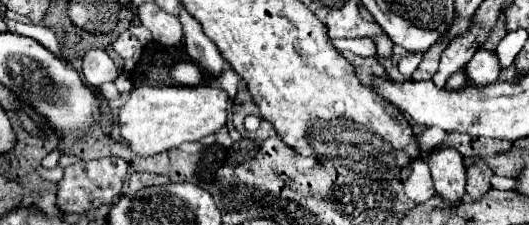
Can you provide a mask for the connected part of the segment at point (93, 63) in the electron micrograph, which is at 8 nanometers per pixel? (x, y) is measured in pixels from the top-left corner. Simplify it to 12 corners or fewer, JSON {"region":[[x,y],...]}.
{"region":[[105,49],[85,51],[83,77],[91,87],[119,75]]}

